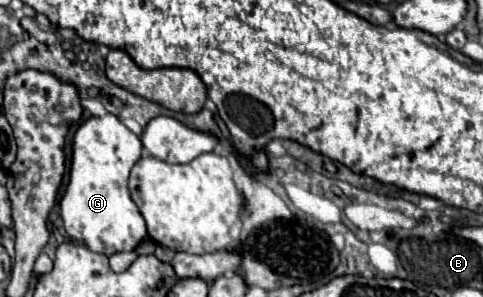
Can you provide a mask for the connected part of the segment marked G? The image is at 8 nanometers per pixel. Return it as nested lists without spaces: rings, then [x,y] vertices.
[[[110,113],[90,117],[76,129],[70,179],[58,203],[64,229],[74,241],[84,241],[90,251],[110,257],[120,251],[134,251],[136,245],[146,239],[146,223],[128,191],[130,169],[140,155],[140,139]]]

